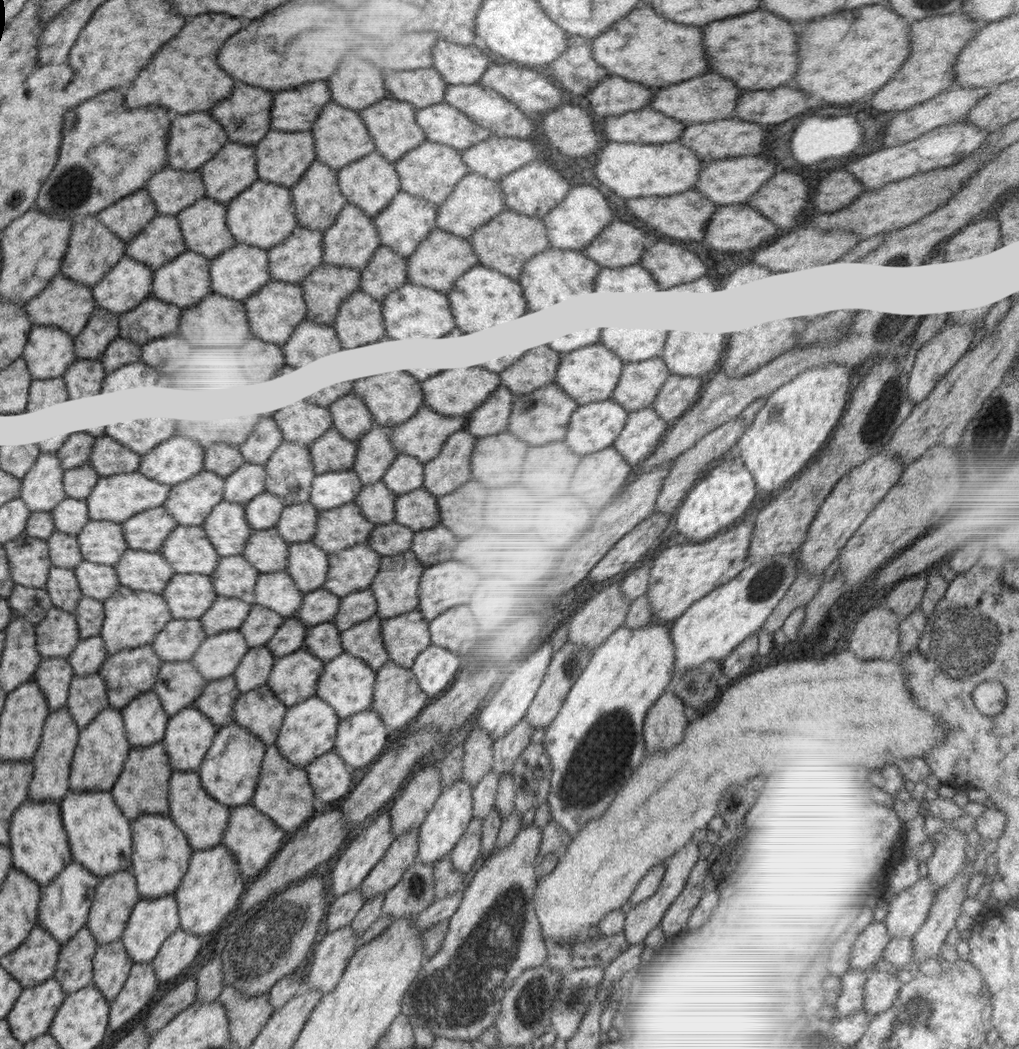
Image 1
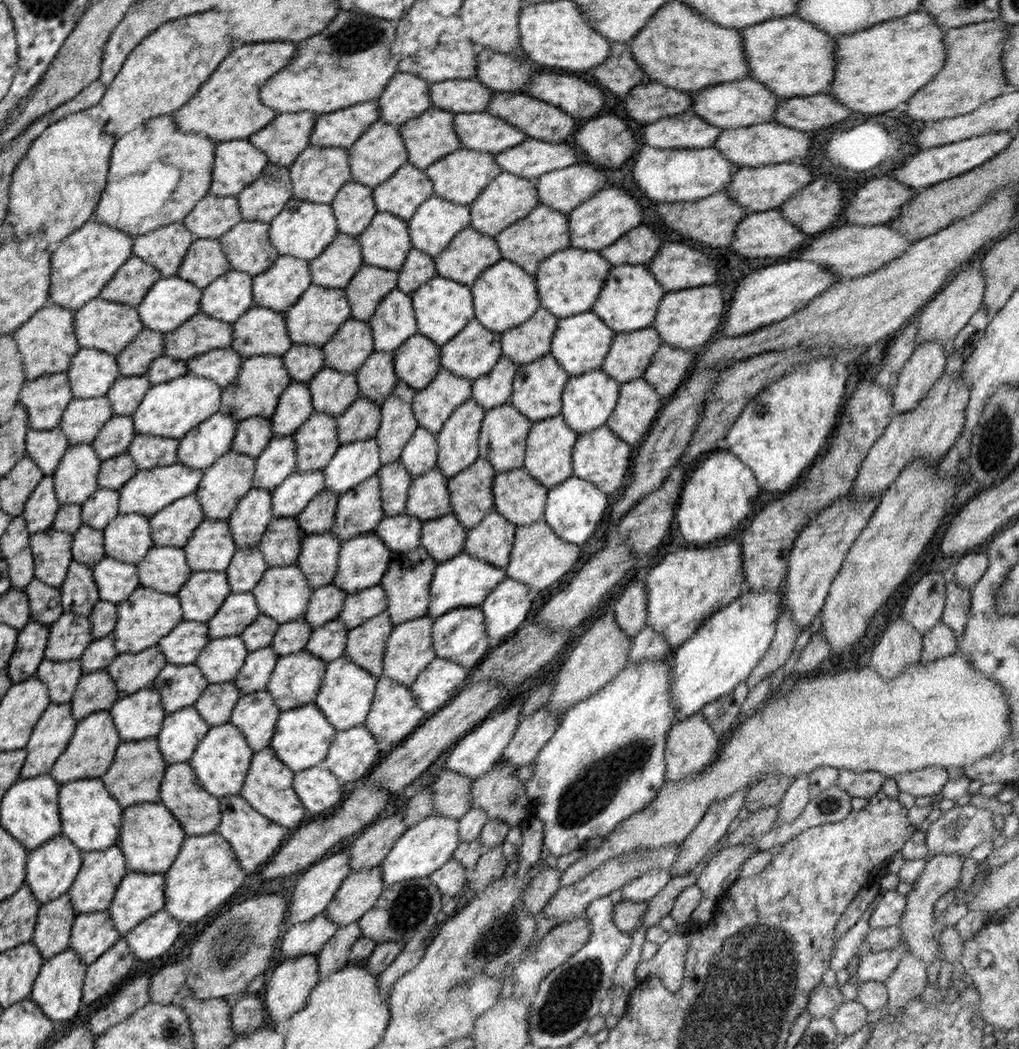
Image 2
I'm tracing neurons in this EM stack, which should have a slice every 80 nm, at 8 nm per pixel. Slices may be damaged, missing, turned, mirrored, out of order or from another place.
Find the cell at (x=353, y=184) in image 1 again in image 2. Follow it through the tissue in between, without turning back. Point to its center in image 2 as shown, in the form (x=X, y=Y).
(x=402, y=195)

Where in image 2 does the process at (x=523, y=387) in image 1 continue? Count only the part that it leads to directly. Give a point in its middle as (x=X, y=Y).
(x=532, y=341)

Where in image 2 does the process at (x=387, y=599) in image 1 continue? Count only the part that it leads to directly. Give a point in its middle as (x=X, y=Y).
(x=407, y=580)

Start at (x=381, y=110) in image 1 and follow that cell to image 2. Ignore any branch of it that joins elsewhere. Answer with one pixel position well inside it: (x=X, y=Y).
(x=433, y=135)

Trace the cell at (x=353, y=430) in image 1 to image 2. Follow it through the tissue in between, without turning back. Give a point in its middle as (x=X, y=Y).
(x=377, y=377)

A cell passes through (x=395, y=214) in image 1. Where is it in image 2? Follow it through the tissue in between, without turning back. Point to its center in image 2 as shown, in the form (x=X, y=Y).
(x=437, y=221)

